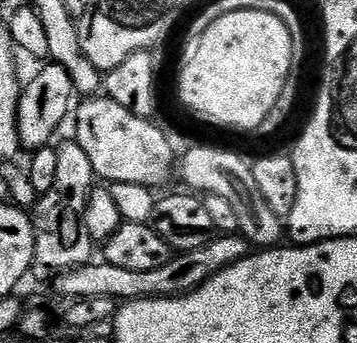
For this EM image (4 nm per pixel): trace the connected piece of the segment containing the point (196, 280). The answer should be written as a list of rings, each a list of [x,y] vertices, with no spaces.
[[[240,233],[227,234],[213,238],[203,248],[187,250],[173,256],[161,268],[147,272],[131,271],[116,267],[106,260],[87,266],[77,266],[73,270],[63,270],[56,275],[53,286],[68,300],[88,300],[95,296],[107,296],[114,300],[134,298],[175,298],[198,290],[211,276],[223,272],[223,268],[233,266],[239,260],[249,257],[251,244]]]

